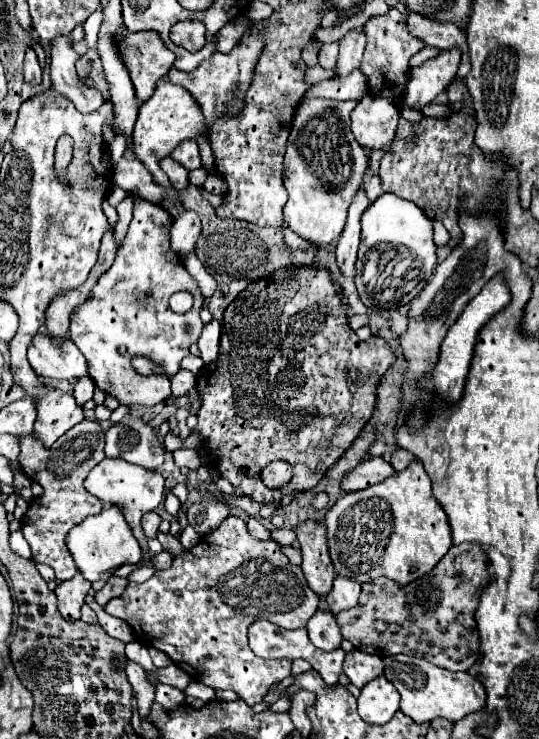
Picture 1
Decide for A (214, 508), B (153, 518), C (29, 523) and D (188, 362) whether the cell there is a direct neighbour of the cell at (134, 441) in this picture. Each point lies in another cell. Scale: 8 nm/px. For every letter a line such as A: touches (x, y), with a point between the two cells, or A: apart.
A: apart
B: apart
C: touches (104, 444)
D: apart

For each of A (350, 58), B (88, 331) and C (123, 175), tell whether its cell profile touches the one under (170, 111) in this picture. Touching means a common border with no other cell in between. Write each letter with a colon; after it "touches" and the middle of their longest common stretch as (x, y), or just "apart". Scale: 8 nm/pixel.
A: apart
B: touches (166, 210)
C: touches (149, 172)

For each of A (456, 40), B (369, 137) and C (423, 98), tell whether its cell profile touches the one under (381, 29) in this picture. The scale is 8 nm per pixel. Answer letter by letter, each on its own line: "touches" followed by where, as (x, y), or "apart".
A: touches (412, 32)
B: touches (383, 97)
C: touches (406, 84)

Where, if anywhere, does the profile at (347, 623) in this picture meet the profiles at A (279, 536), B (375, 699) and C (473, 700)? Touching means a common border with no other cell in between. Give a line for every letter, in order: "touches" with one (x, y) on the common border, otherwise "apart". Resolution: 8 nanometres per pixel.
A: apart
B: apart
C: touches (427, 660)

